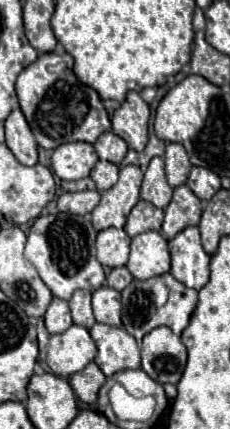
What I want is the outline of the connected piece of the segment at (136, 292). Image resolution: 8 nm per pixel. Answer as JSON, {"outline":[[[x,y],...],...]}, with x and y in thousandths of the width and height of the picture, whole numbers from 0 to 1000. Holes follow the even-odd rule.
{"outline":[[[709,639],[674,653],[578,653],[526,685],[535,685],[535,737],[526,737],[526,746],[535,746],[543,769],[570,783],[587,783],[596,797],[613,797],[613,788],[683,760],[726,760],[761,779],[787,779],[804,769],[804,760],[822,755],[830,732],[857,713],[857,681],[813,671],[804,662],[770,657],[743,639]],[[683,662],[709,662],[726,671],[726,699],[709,713],[683,713],[683,699],[674,699],[665,667],[683,667]]]}

